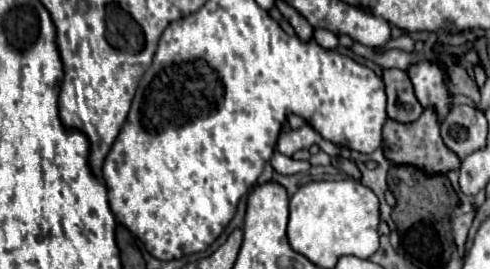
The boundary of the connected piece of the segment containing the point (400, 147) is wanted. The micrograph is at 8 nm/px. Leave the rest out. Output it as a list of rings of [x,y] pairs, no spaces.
[[[426,108],[418,120],[408,124],[388,118],[382,128],[382,148],[384,158],[390,160],[394,166],[414,166],[426,176],[448,174],[450,170],[458,170],[460,166],[460,158],[442,142],[440,126],[436,124],[436,112],[432,108]]]

